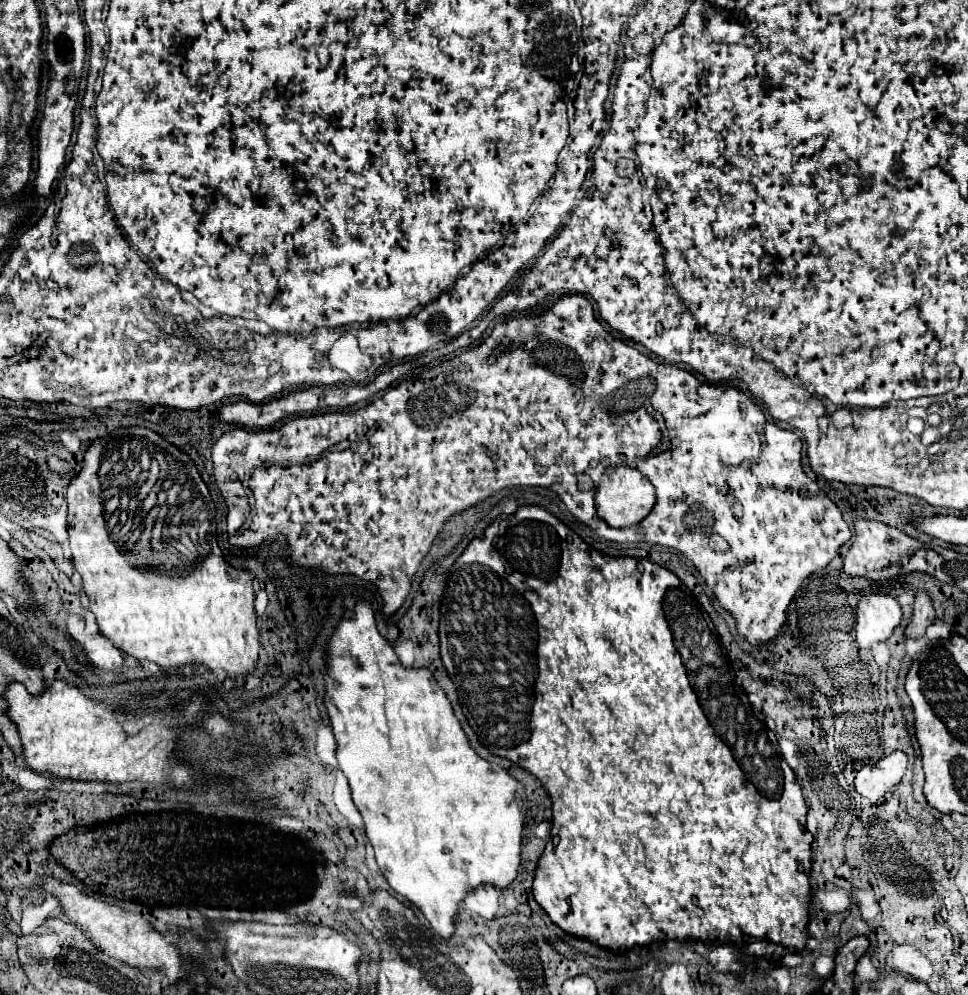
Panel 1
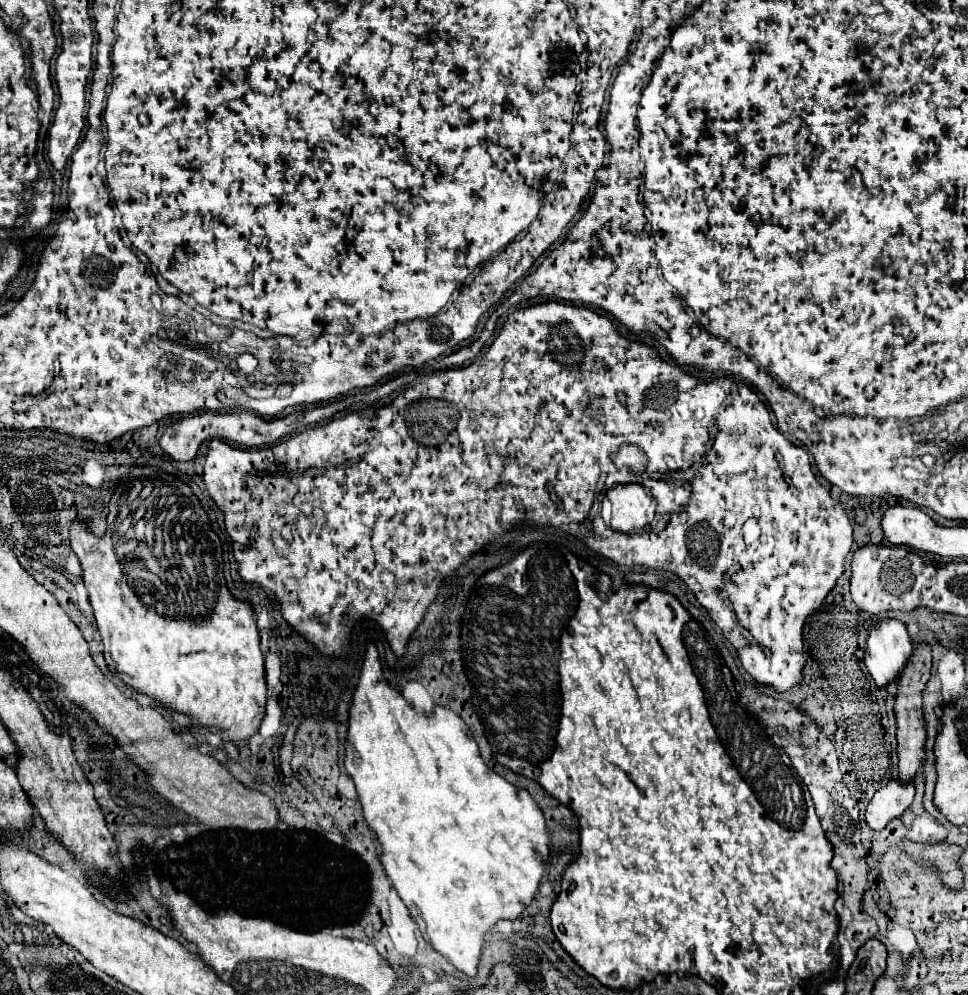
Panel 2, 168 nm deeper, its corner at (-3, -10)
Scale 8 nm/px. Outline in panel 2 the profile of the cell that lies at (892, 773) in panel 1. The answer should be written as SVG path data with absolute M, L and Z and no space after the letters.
M900 780L888 782L880 788L866 808L866 824L880 832L884 830L894 818L900 818L912 804L914 798L914 782L902 784Z

